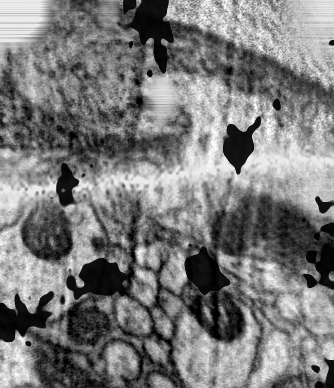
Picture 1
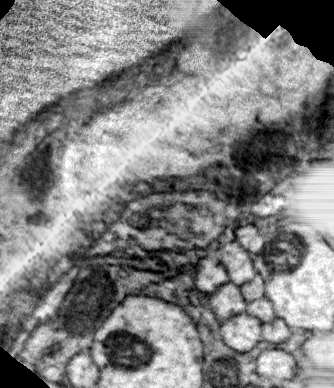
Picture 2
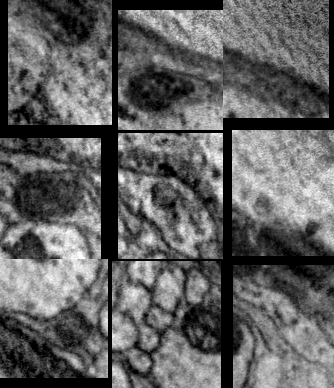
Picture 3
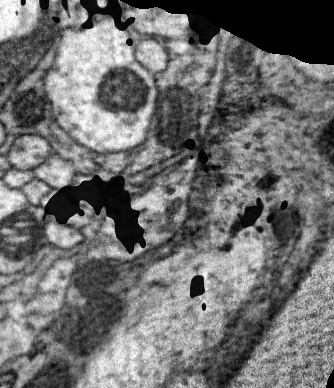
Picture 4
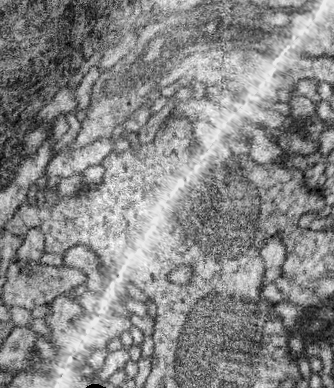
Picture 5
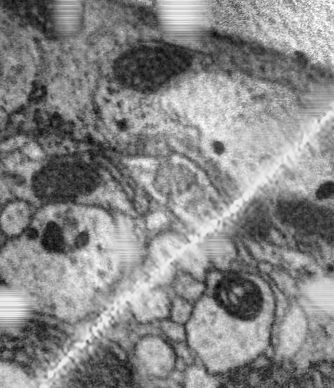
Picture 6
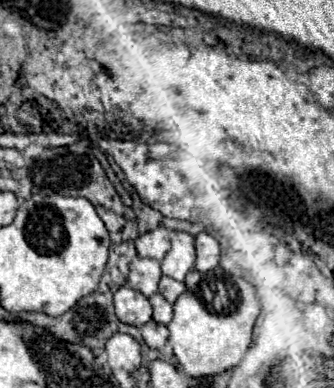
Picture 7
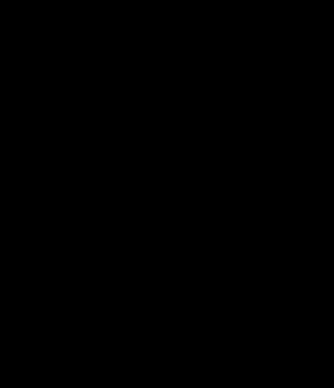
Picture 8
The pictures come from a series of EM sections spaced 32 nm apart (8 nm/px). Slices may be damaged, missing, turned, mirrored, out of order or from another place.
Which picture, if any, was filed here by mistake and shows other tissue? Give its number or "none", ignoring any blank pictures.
5

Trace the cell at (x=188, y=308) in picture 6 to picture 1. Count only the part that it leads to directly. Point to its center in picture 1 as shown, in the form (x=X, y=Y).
(x=164, y=324)

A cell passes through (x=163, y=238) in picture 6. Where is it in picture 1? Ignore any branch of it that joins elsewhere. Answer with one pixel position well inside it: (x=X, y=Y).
(x=152, y=256)

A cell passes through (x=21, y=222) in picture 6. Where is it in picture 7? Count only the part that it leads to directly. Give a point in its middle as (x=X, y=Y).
(x=2, y=209)

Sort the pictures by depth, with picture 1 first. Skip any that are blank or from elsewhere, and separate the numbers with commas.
1, 7, 4, 2, 3, 6

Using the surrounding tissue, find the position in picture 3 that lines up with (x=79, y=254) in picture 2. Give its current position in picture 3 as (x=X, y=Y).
(x=81, y=164)

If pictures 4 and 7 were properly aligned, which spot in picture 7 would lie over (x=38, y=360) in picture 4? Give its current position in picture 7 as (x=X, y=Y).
(x=317, y=247)

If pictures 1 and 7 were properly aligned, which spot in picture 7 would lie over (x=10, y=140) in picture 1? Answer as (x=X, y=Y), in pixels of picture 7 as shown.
(x=14, y=128)

